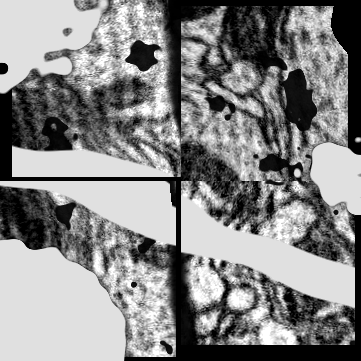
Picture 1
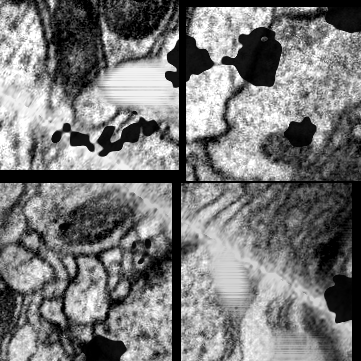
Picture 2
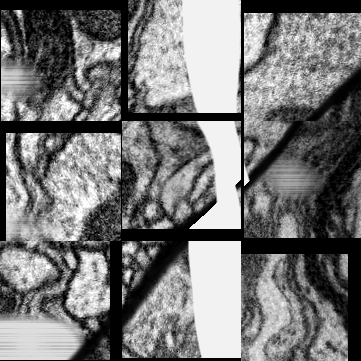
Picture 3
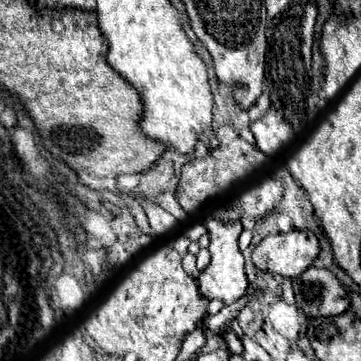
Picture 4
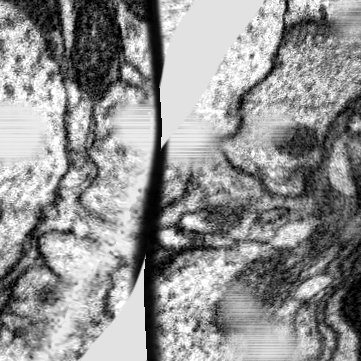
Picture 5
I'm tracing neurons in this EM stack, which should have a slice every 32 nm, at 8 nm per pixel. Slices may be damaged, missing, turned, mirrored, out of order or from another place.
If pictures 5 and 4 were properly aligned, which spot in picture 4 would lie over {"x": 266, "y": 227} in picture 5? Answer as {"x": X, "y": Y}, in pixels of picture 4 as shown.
{"x": 116, "y": 221}

